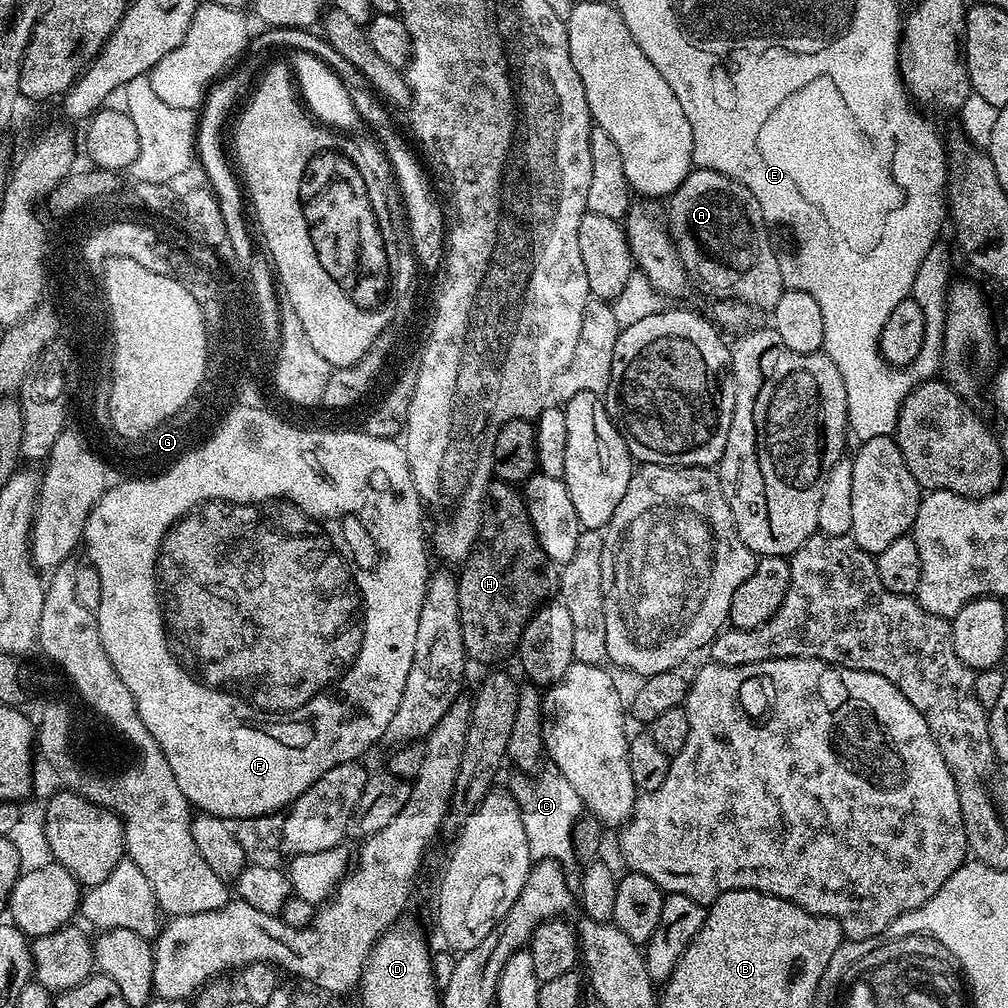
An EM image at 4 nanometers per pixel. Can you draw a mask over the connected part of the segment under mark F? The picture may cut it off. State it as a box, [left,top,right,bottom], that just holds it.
[82,412,430,822]

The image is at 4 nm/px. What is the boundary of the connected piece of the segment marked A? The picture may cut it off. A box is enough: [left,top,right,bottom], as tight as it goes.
[666,167,786,310]

